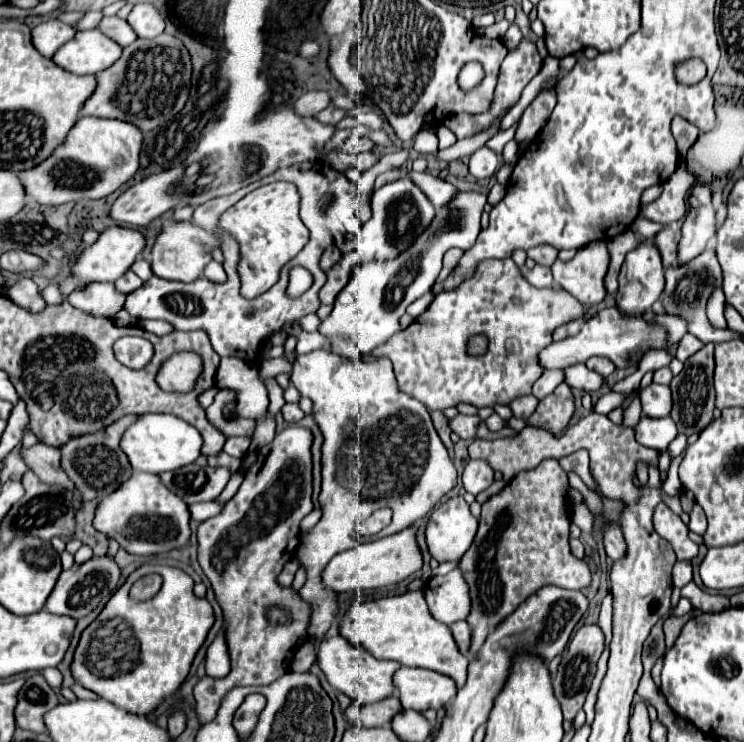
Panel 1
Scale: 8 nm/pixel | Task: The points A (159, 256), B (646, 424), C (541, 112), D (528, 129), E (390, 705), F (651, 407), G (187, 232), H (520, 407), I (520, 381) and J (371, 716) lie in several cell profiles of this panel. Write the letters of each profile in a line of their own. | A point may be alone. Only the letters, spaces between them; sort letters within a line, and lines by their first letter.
A G
B
C D
E J
F
H
I

